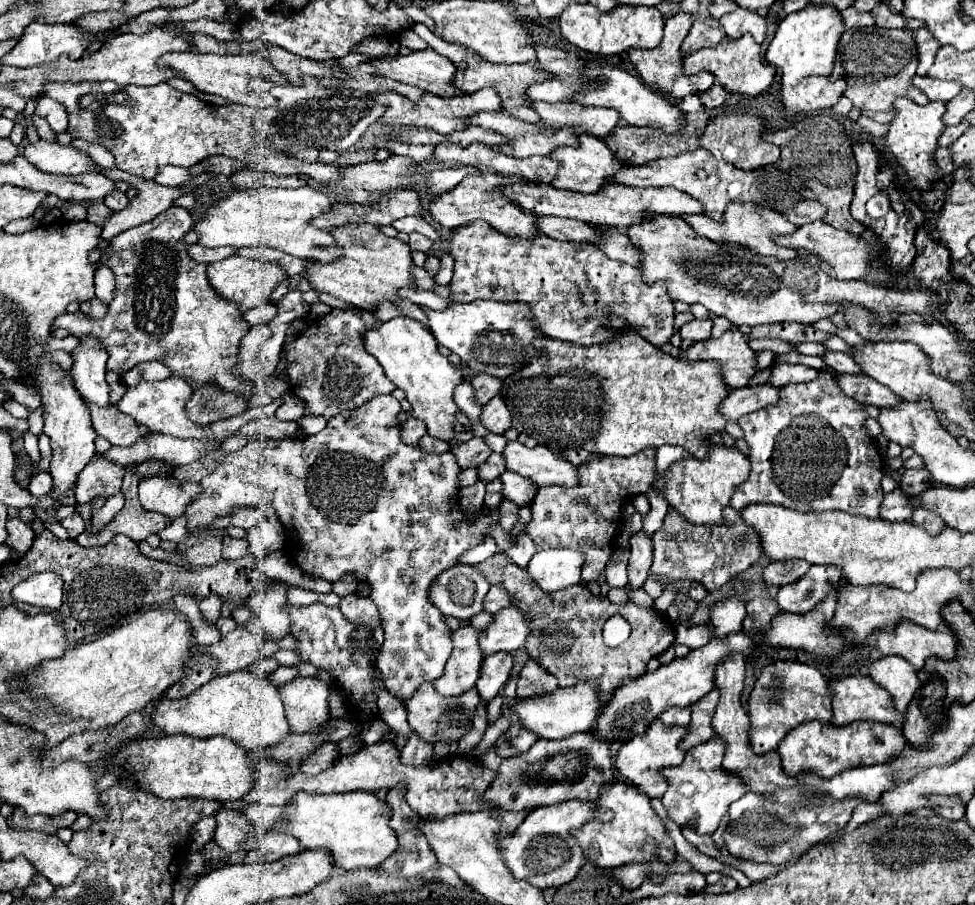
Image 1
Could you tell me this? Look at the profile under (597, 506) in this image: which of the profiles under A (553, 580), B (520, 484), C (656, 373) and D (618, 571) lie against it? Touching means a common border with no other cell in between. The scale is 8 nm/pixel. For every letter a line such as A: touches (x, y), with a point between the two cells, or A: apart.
A: touches (569, 549)
B: touches (534, 495)
C: touches (630, 455)
D: touches (607, 562)

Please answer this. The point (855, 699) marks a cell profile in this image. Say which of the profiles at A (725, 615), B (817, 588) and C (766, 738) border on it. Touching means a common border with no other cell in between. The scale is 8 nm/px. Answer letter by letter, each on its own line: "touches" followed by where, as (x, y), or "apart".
A: apart
B: apart
C: touches (831, 700)

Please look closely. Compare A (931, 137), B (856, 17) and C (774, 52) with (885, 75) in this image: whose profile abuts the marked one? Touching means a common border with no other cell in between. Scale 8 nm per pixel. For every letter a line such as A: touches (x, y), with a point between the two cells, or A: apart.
A: touches (909, 99)
B: touches (860, 26)
C: touches (834, 63)

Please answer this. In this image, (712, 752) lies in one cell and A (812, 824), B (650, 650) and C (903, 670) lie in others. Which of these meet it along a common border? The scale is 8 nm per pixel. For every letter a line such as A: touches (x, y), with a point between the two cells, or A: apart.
A: touches (737, 799)
B: apart
C: apart

